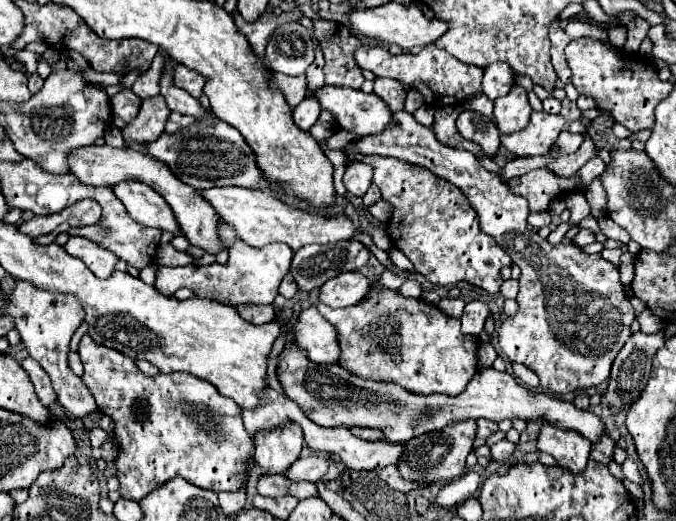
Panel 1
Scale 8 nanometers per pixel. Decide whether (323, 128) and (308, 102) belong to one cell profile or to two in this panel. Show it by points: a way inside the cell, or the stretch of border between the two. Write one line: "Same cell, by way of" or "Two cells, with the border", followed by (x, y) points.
Two cells, with the border (309, 132), (311, 127), (317, 122), (317, 119), (319, 119), (322, 110)

